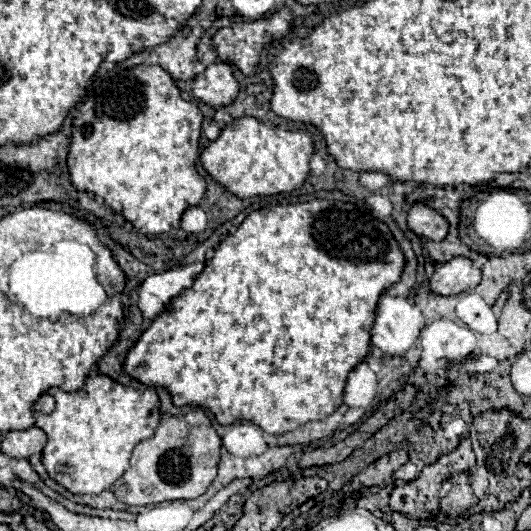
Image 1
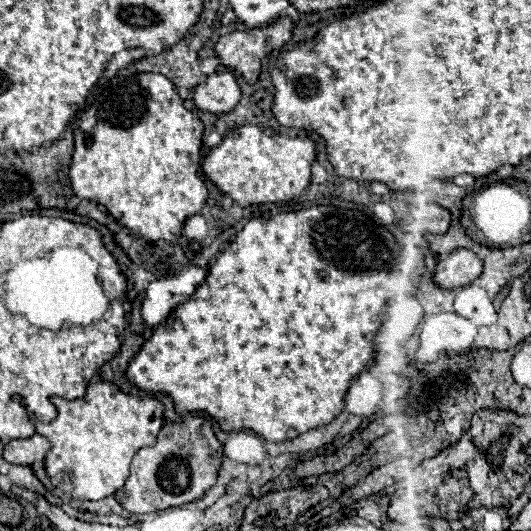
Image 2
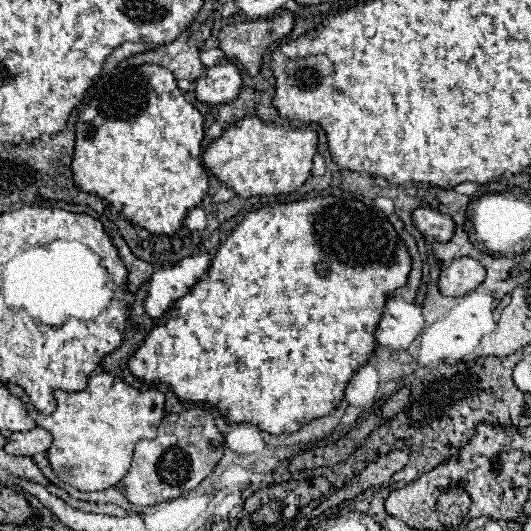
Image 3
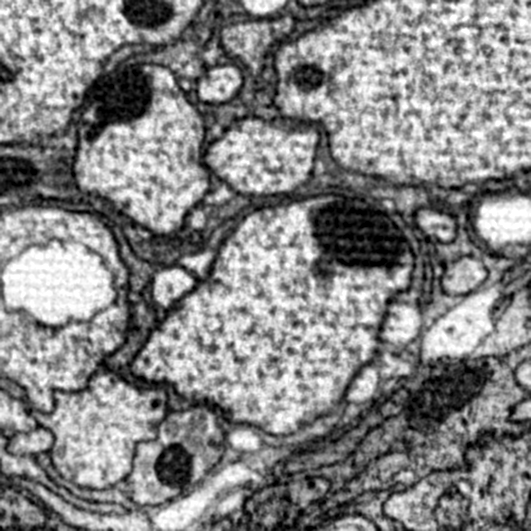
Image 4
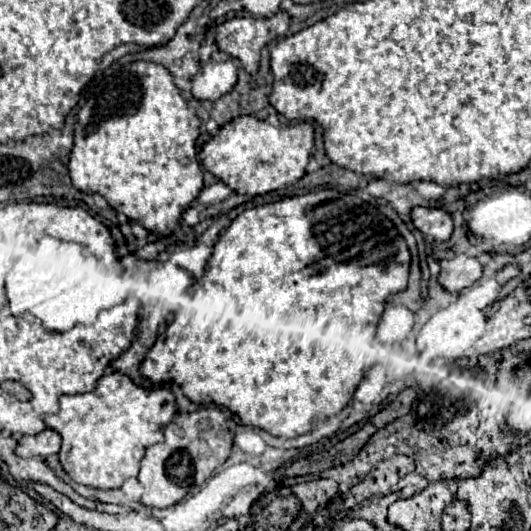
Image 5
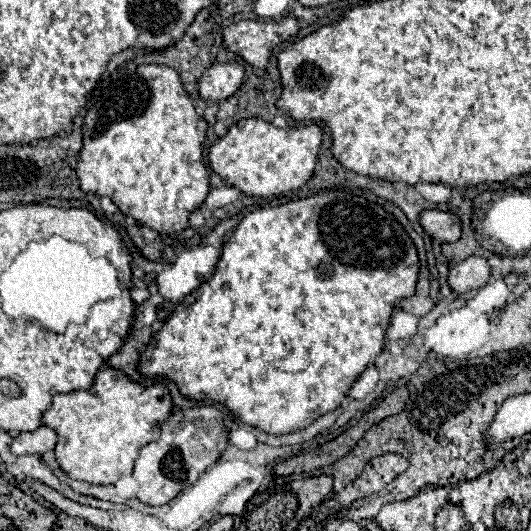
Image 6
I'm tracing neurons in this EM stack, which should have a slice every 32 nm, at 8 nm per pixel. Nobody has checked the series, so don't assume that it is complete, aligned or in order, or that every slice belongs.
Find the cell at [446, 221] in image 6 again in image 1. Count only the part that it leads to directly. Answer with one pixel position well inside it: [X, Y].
[427, 223]

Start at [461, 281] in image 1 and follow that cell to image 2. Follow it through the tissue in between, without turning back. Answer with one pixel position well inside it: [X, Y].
[462, 267]

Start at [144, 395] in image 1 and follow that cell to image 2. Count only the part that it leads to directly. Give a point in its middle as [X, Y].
[93, 440]

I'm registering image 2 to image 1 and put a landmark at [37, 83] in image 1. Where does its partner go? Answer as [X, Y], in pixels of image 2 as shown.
[37, 91]

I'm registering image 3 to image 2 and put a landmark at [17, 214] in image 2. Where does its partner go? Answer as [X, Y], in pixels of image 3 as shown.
[17, 206]

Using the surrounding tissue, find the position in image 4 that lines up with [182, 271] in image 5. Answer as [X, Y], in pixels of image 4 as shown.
[188, 273]

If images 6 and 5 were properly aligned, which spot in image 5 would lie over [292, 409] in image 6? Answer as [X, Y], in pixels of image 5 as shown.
[298, 411]

